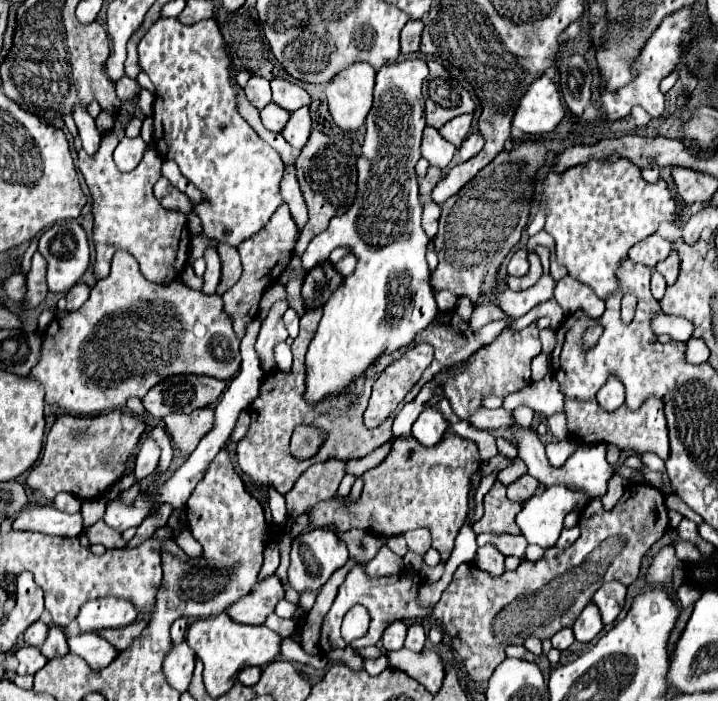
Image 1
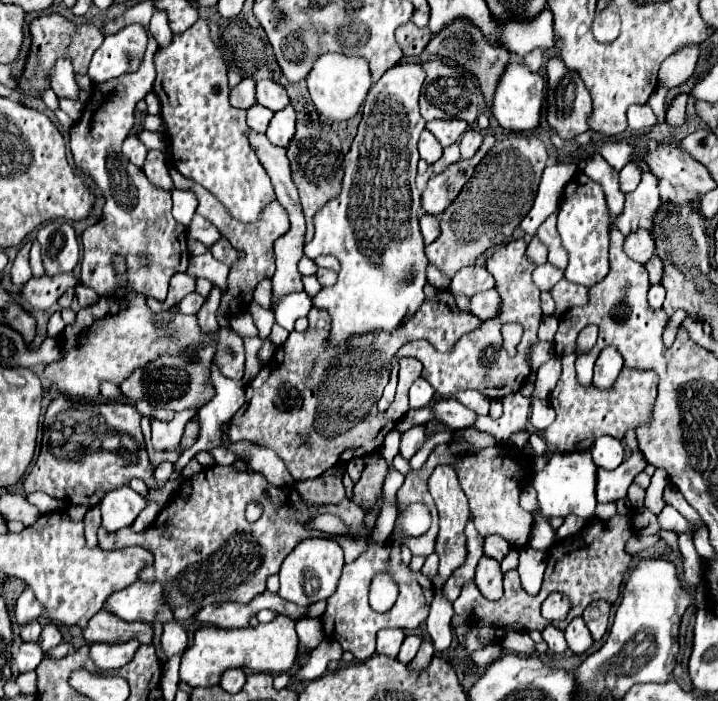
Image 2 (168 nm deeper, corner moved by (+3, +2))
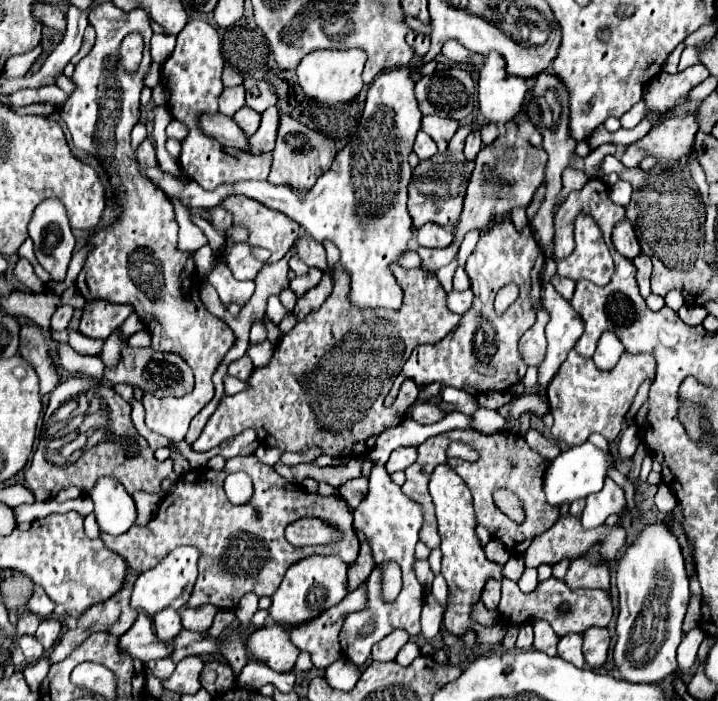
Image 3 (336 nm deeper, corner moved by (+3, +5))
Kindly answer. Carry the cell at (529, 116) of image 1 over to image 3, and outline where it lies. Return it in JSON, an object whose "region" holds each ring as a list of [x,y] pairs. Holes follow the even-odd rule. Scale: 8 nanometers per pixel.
{"region":[[[487,54],[479,72],[479,110],[489,122],[511,122],[521,114],[527,92],[527,78],[507,74],[505,58],[501,54]]]}

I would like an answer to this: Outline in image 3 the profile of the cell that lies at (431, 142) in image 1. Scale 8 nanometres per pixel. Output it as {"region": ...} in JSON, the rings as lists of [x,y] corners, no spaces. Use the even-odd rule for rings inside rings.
{"region":[[[423,130],[417,134],[417,140],[415,140],[415,148],[413,152],[421,158],[421,160],[429,160],[431,156],[437,154],[437,144],[431,140],[431,136],[427,136]]]}

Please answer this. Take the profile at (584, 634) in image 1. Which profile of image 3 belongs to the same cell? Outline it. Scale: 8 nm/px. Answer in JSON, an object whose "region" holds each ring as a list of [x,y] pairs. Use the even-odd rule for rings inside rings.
{"region":[[[571,632],[571,636],[563,636],[563,638],[559,640],[557,654],[559,654],[561,658],[569,660],[571,664],[575,664],[577,668],[583,668],[583,666],[585,666],[585,658],[583,658],[581,644],[583,644],[583,636]]]}

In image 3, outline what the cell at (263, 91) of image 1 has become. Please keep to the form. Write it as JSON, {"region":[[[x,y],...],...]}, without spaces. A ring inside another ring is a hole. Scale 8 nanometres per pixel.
{"region":[[[243,84],[235,88],[225,88],[219,96],[219,112],[225,116],[233,116],[241,106],[245,106],[245,88]]]}

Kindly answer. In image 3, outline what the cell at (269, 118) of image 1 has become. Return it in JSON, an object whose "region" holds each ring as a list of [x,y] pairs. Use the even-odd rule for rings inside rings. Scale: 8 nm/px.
{"region":[[[243,106],[243,108],[239,108],[237,112],[235,112],[235,122],[251,136],[257,128],[259,128],[259,112],[255,112],[253,108],[247,108],[247,106]]]}

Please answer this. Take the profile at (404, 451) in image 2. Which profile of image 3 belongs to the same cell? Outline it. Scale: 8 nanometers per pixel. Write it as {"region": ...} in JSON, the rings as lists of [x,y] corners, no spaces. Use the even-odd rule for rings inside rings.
{"region":[[[407,446],[407,448],[397,448],[391,452],[385,468],[389,474],[397,472],[397,470],[405,470],[409,464],[413,464],[417,460],[417,448],[415,446]]]}

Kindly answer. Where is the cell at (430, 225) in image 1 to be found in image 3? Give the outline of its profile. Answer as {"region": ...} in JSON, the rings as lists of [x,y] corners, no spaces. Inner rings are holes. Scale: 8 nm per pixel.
{"region":[[[423,224],[423,228],[417,230],[417,242],[419,246],[427,246],[427,248],[443,248],[449,246],[453,240],[451,230],[437,226],[437,224]]]}

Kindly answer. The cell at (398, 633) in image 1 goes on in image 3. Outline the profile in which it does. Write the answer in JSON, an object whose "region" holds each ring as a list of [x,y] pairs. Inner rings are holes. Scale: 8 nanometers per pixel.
{"region":[[[395,630],[391,634],[387,634],[381,642],[377,642],[373,646],[373,660],[379,660],[379,662],[387,662],[387,660],[395,660],[399,648],[409,640],[409,634],[403,632],[403,630]]]}

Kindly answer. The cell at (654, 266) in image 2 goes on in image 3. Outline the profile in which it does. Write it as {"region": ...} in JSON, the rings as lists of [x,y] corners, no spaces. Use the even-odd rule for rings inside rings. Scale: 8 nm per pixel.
{"region":[[[639,254],[635,260],[633,260],[635,268],[637,268],[637,282],[639,282],[639,290],[641,290],[641,296],[647,298],[651,294],[651,272],[653,272],[653,264],[651,264],[651,258],[645,256],[645,254]]]}

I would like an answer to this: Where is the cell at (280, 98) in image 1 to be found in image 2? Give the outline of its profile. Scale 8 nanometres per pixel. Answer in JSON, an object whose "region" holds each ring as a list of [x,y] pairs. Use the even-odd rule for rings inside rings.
{"region":[[[265,79],[265,81],[257,81],[257,103],[271,111],[279,111],[289,105],[289,97],[279,83]]]}

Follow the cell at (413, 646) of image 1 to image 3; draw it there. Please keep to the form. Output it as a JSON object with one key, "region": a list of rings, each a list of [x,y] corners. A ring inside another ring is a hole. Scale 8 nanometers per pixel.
{"region":[[[407,642],[407,644],[399,650],[399,654],[397,654],[397,662],[403,664],[403,666],[409,666],[417,656],[419,656],[417,644],[415,644],[415,642]]]}

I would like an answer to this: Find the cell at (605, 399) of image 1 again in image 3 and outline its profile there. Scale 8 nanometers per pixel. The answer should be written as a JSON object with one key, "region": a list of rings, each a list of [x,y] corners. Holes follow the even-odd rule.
{"region":[[[605,332],[601,338],[599,338],[599,344],[597,344],[597,350],[593,354],[593,362],[599,370],[611,370],[621,354],[625,352],[623,344],[619,342],[619,338],[613,334],[613,332]]]}

